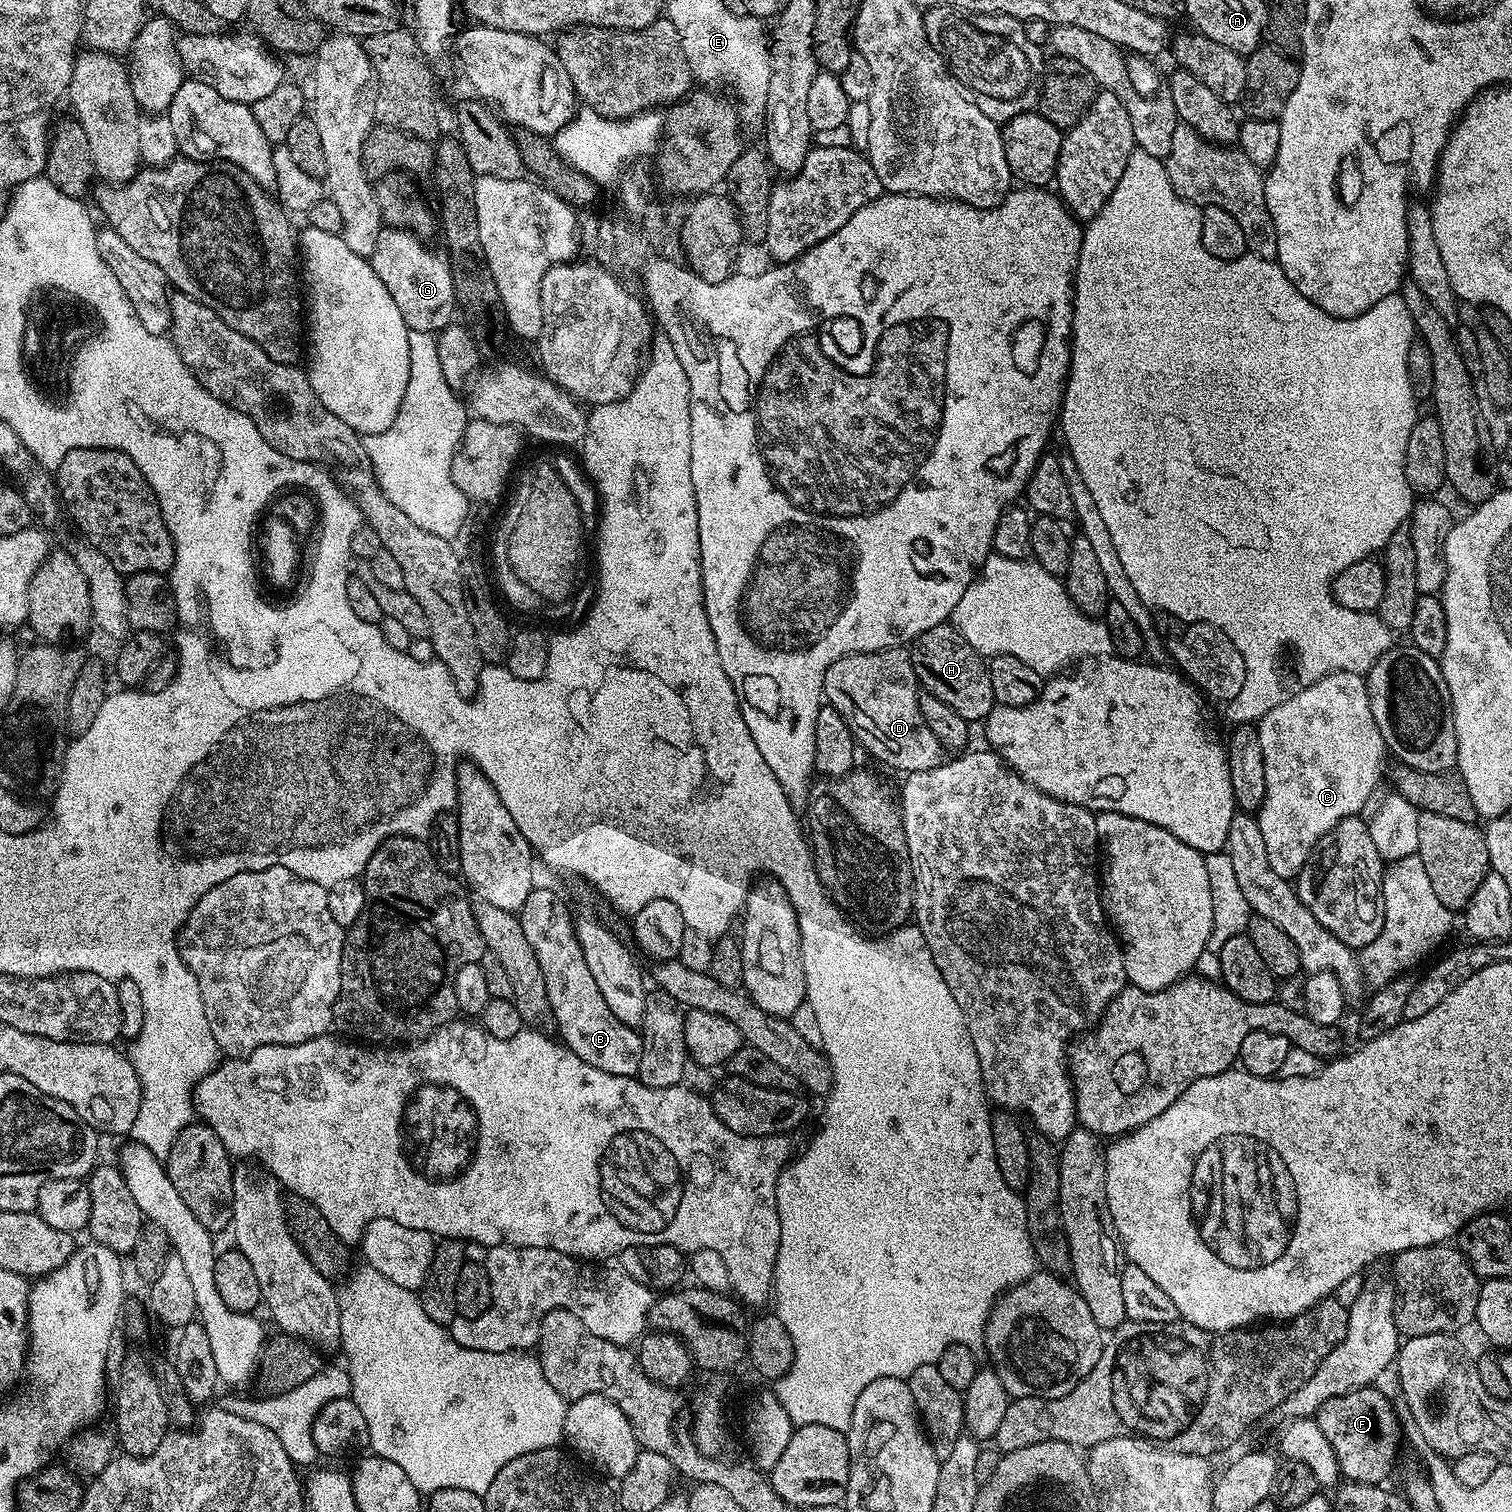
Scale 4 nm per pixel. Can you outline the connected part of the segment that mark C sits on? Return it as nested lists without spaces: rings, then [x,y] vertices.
[[[1332,672],[1323,676],[1318,682],[1303,685],[1299,690],[1293,691],[1282,706],[1274,706],[1270,714],[1266,714],[1258,721],[1260,737],[1262,738],[1262,758],[1266,762],[1266,796],[1258,813],[1258,823],[1262,830],[1262,839],[1266,841],[1266,854],[1270,858],[1270,870],[1278,874],[1278,878],[1292,882],[1299,876],[1304,864],[1316,851],[1316,844],[1327,834],[1338,822],[1342,822],[1351,816],[1360,816],[1363,808],[1367,806],[1376,783],[1380,780],[1380,771],[1384,768],[1384,756],[1386,749],[1384,739],[1374,722],[1374,714],[1370,714],[1370,698],[1368,697],[1368,681],[1364,676],[1353,672]]]

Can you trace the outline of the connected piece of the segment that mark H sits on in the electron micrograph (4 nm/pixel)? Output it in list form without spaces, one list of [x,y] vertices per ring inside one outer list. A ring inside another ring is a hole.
[[[951,623],[930,626],[917,636],[910,655],[916,669],[916,682],[923,691],[934,694],[969,722],[987,720],[992,709],[997,707],[994,689],[990,687],[990,674],[985,657],[973,650],[970,642]],[[916,648],[916,649],[915,649]]]

